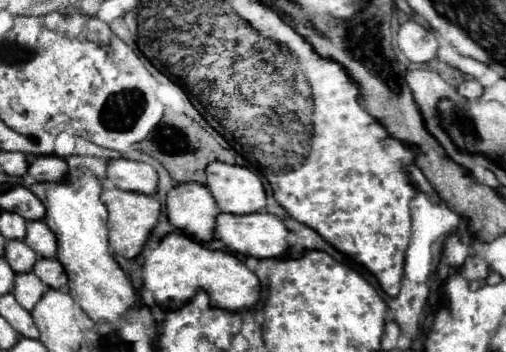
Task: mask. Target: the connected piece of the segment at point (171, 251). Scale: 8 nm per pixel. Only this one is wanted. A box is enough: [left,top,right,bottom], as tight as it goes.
[142,234,260,312]

